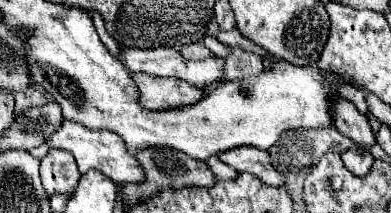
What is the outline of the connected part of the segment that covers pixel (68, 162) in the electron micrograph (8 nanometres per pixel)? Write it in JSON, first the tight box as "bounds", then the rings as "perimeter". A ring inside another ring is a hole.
{"bounds":[41,148,81,196],"perimeter":[[[51,148],[41,158],[41,180],[49,196],[55,194],[73,194],[75,184],[79,182],[81,174],[77,170],[75,158],[67,150]]]}

